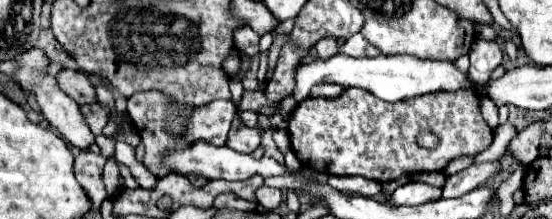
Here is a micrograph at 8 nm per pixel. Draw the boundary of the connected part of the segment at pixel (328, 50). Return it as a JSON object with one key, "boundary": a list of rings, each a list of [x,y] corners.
{"boundary":[[[323,37],[321,41],[317,41],[315,49],[317,49],[317,55],[323,57],[323,59],[333,57],[333,55],[337,53],[337,39],[333,39],[333,37]]]}

